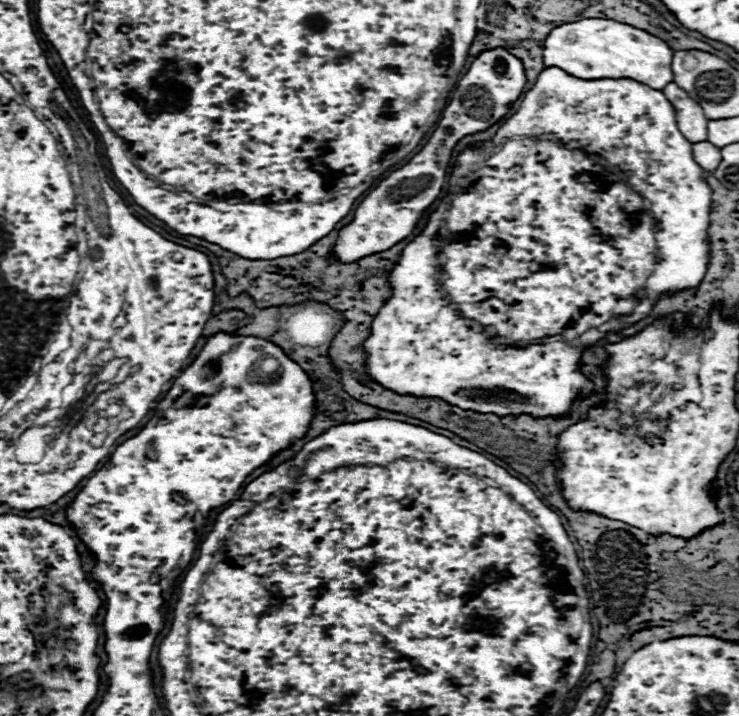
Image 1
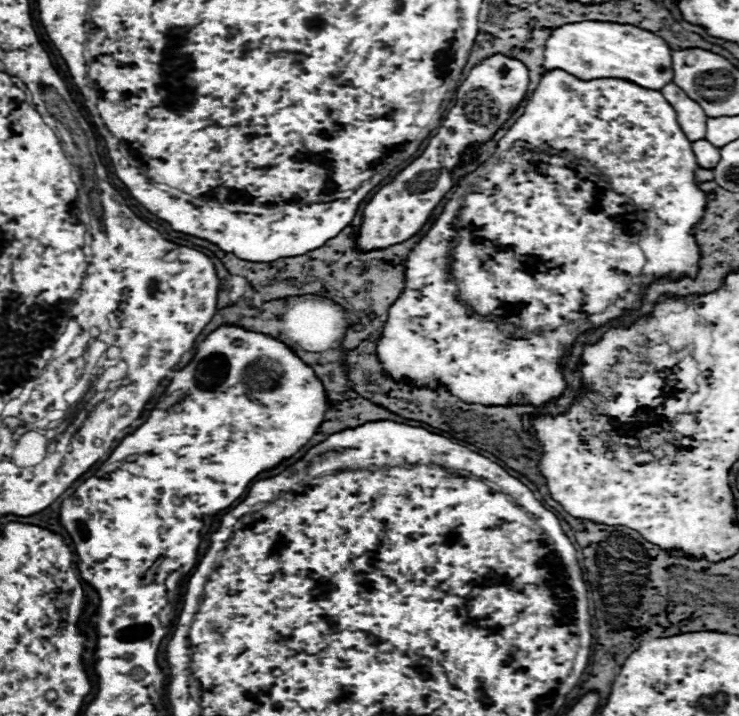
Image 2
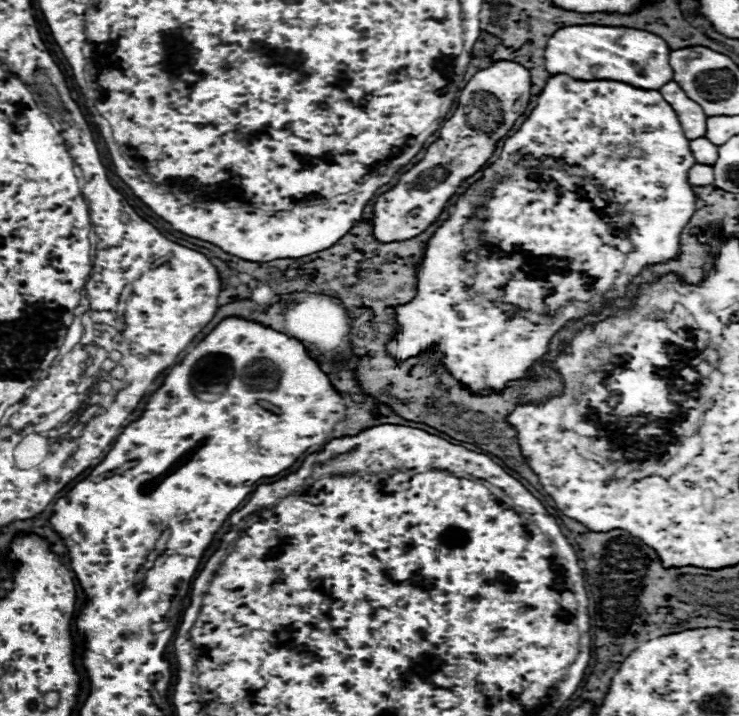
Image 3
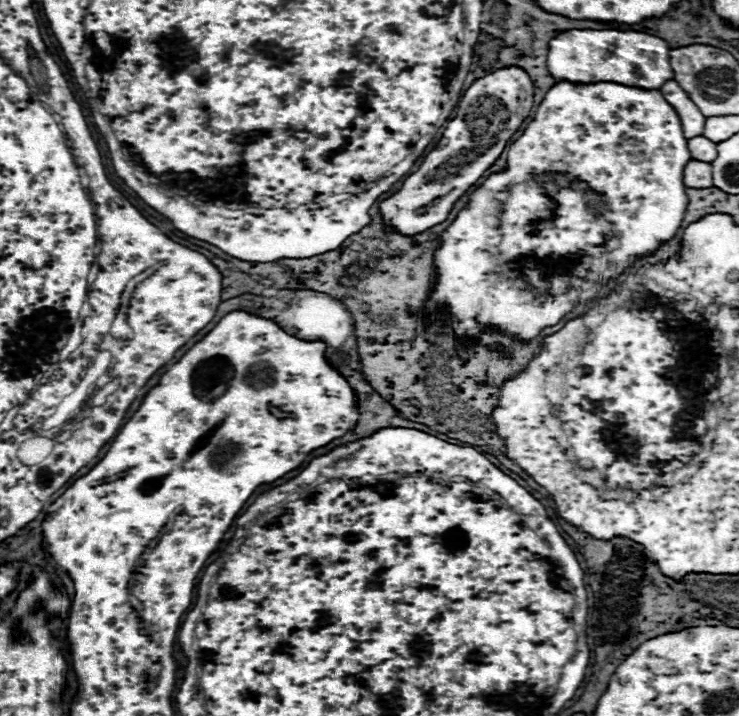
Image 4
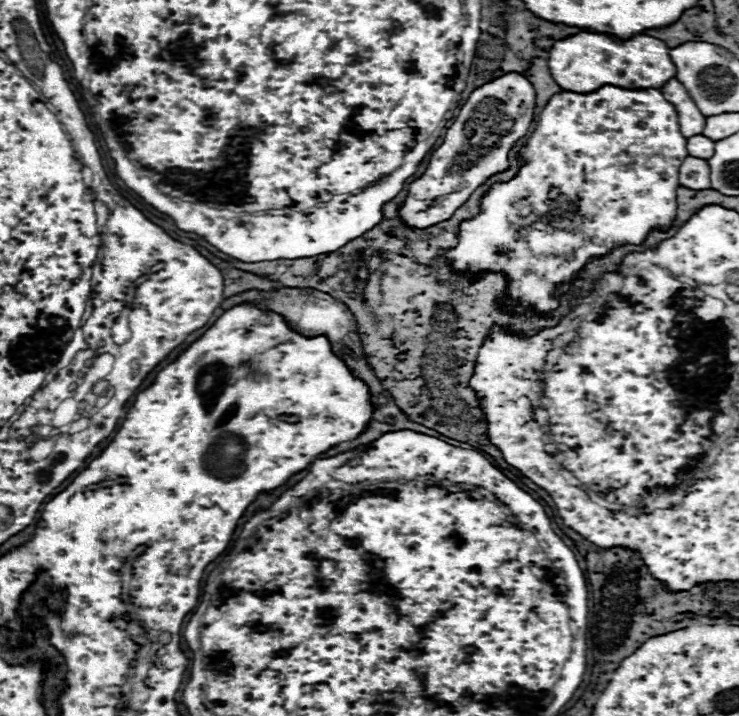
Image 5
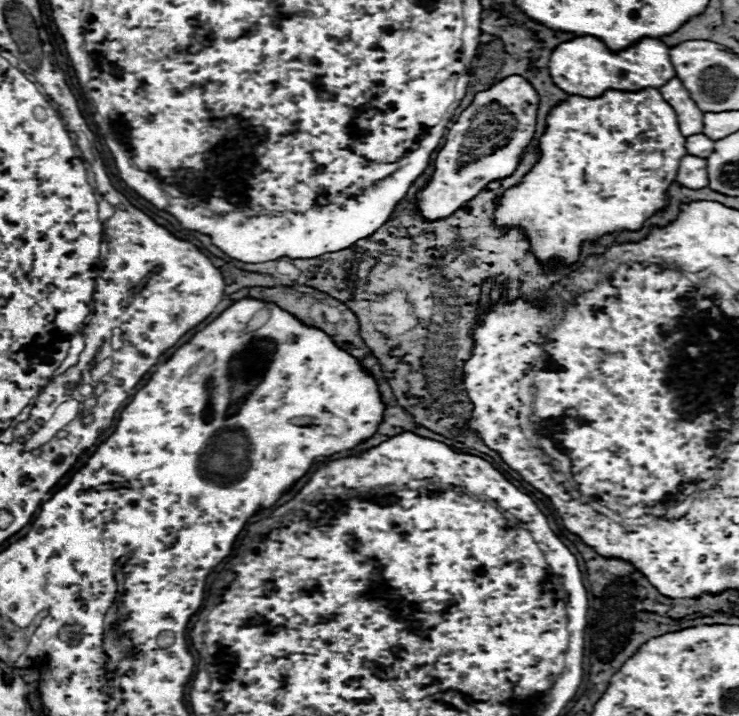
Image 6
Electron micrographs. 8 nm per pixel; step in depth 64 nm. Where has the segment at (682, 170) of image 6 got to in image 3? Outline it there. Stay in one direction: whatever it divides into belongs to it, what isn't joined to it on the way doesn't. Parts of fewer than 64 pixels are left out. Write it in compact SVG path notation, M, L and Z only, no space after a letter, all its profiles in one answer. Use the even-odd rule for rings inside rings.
M694 164L688 172L688 182L692 186L708 186L714 182L714 174L712 174L712 166L706 164Z

